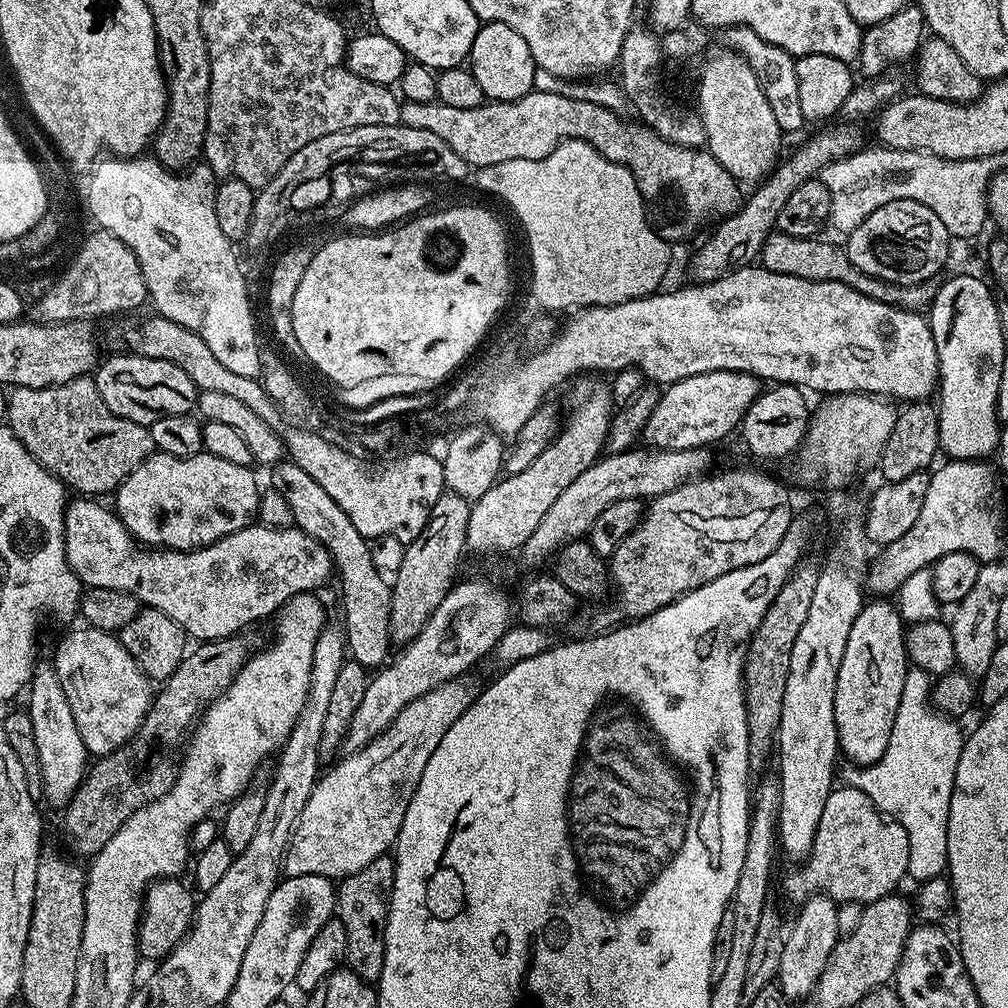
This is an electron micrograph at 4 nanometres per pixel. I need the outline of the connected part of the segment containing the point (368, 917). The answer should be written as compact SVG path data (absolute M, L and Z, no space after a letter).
M385 854L374 858L370 866L362 866L358 874L350 874L339 881L336 892L338 919L346 926L346 964L354 974L369 982L379 981L386 954L384 935L388 921L388 903L396 887L396 861Z

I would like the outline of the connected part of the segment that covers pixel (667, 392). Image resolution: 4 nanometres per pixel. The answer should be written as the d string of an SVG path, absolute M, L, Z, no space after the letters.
M707 372L682 378L661 391L658 406L644 427L643 439L653 449L682 451L708 448L724 440L744 422L746 410L760 396L762 381L749 372Z

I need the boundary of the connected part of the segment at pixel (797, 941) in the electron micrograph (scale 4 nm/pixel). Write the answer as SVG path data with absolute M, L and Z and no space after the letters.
M823 894L810 896L799 905L800 913L797 914L792 929L789 927L784 937L778 977L778 986L789 1001L802 1001L814 990L818 978L822 978L822 970L826 970L826 962L842 935L838 930L837 907L837 901Z

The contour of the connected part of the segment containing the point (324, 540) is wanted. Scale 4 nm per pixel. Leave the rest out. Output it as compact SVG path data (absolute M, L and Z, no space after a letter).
M281 462L271 472L271 487L279 491L290 506L295 527L317 540L332 555L338 580L340 576L340 592L344 595L342 627L344 639L348 642L347 655L364 668L379 669L389 659L388 648L393 647L390 634L392 590L389 581L380 577L380 572L372 561L369 541L358 534L358 530L354 530L354 522L346 518L342 506L338 506L338 502L334 502L334 498L330 498L330 494L326 494L326 490L322 490L322 486L318 486L318 482L310 478L310 474L306 474L306 470L291 462Z

